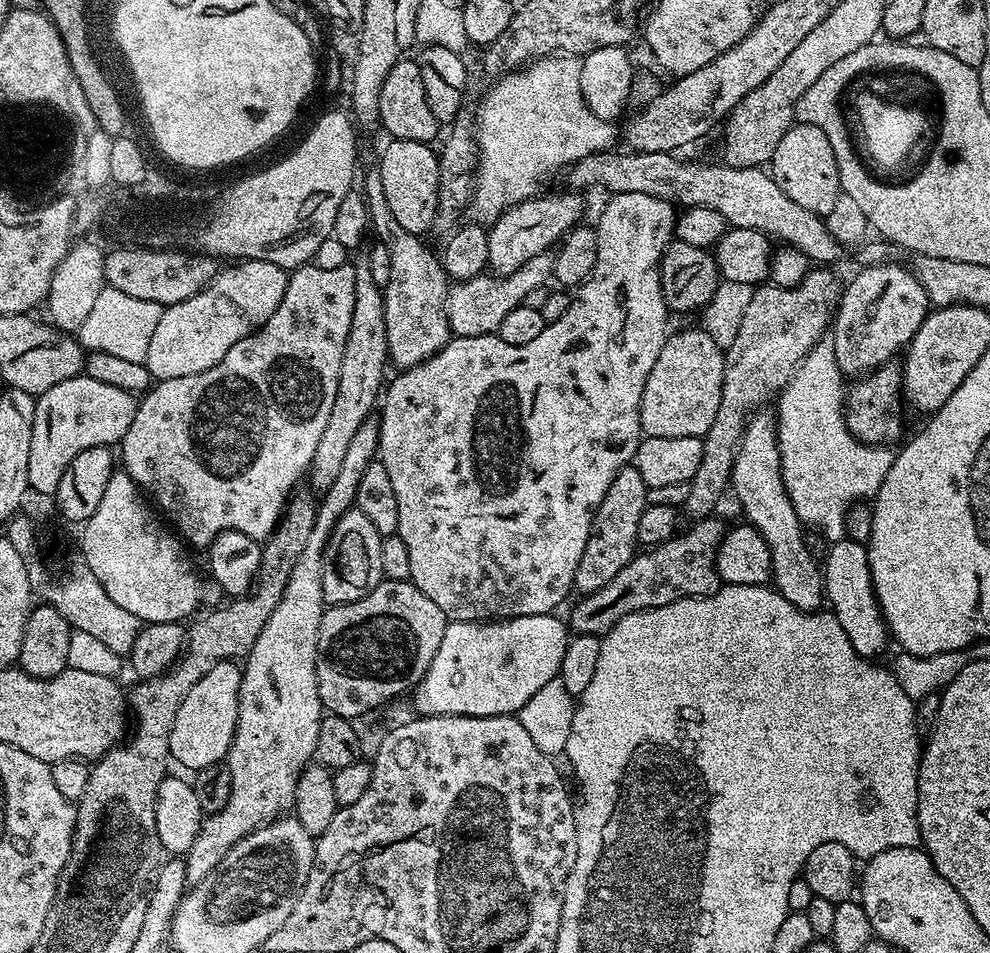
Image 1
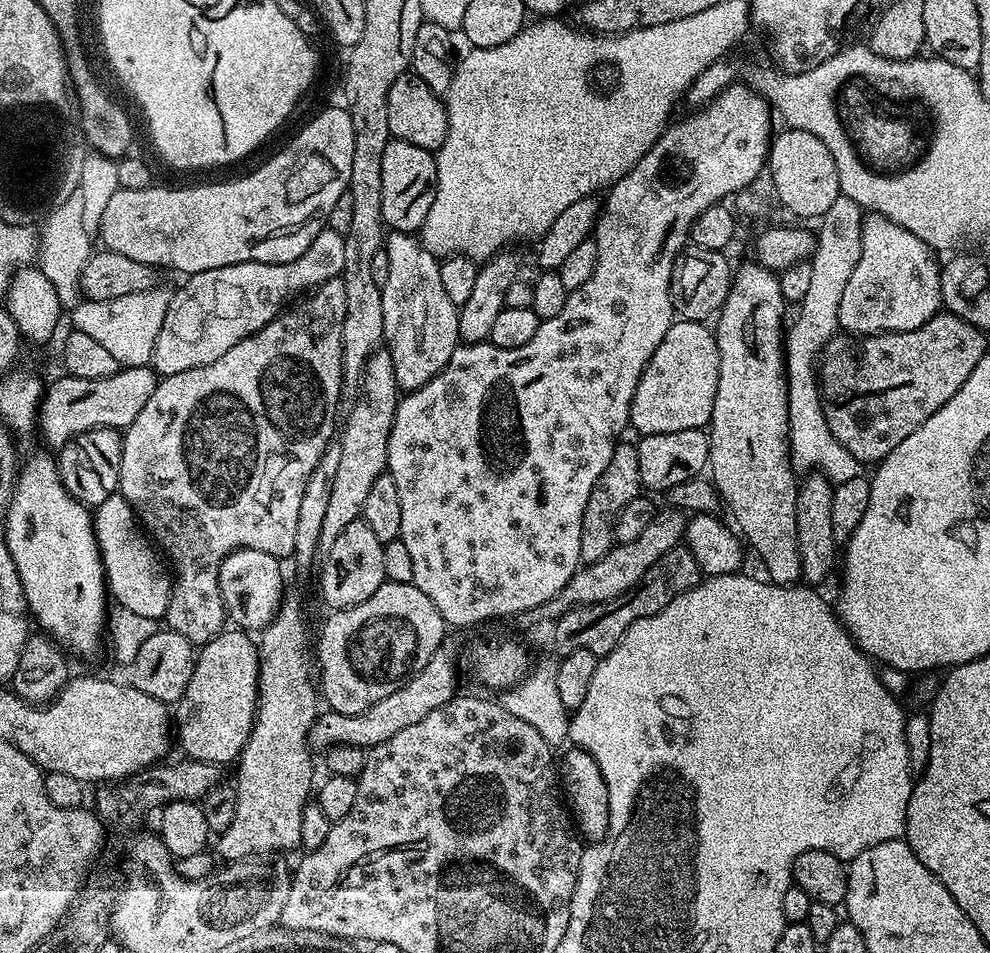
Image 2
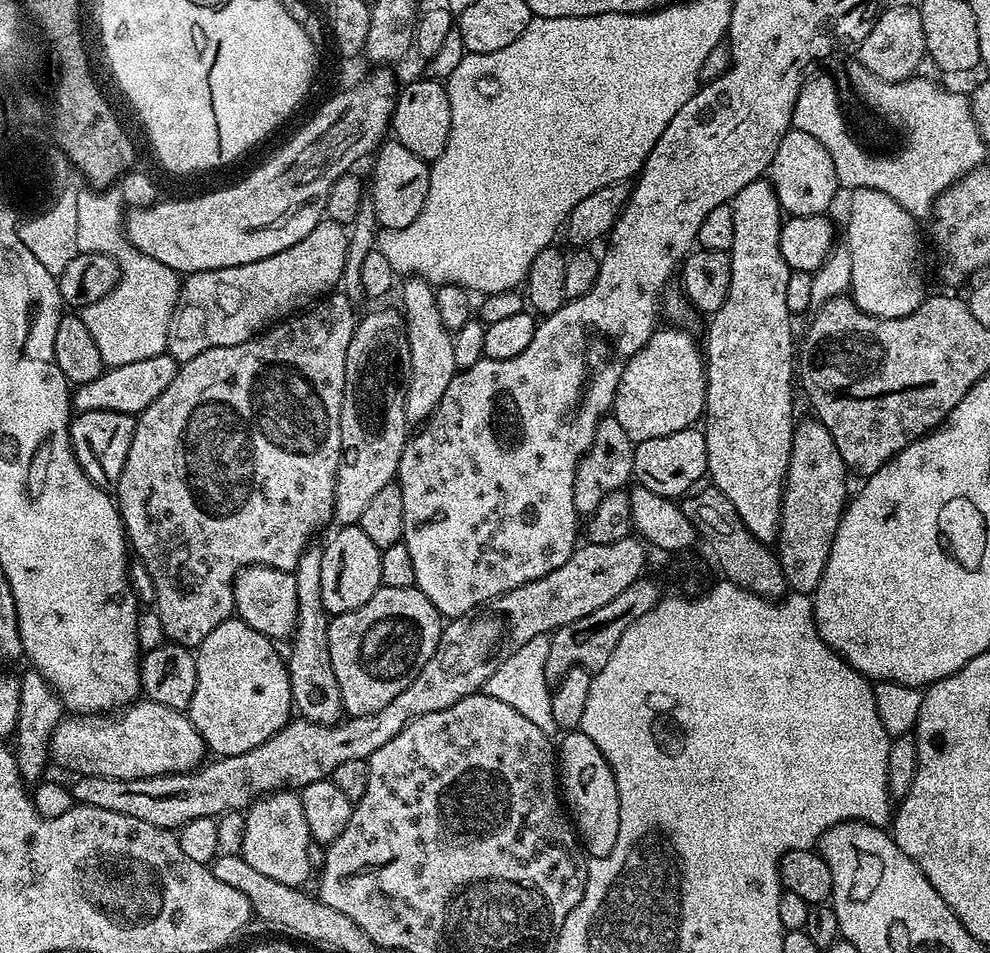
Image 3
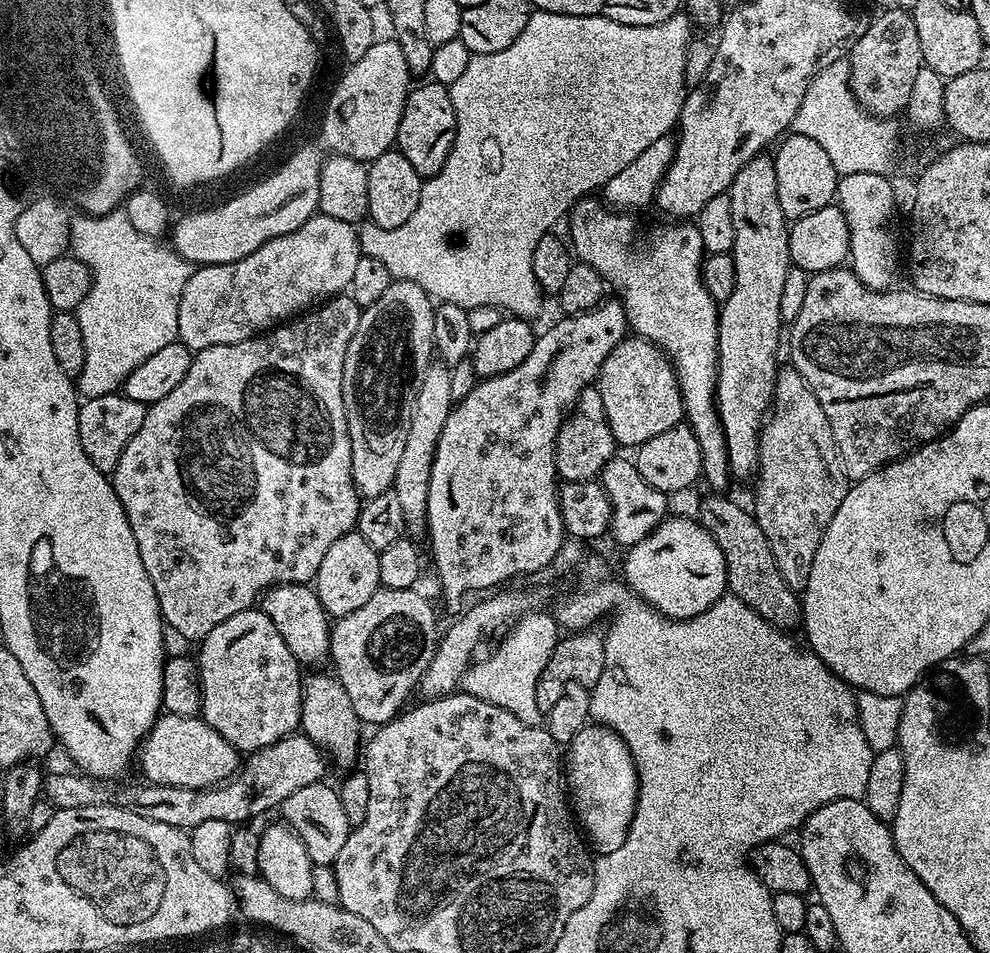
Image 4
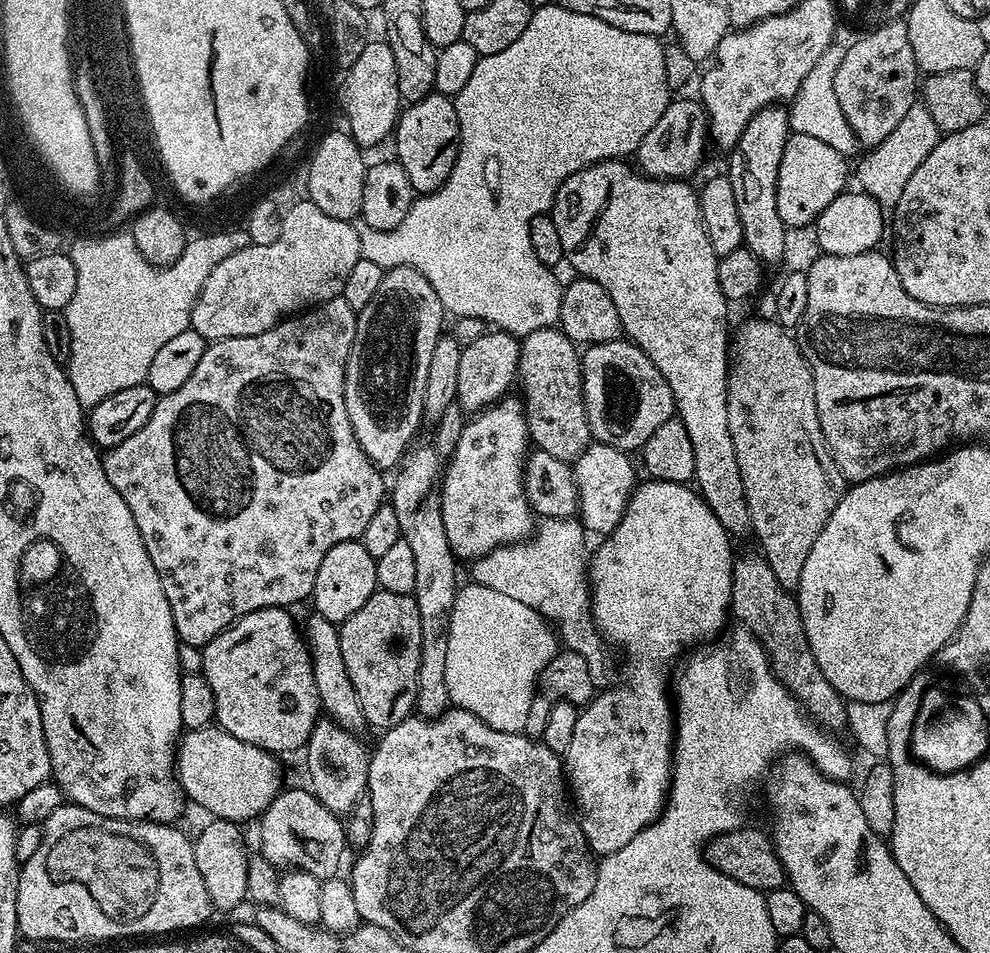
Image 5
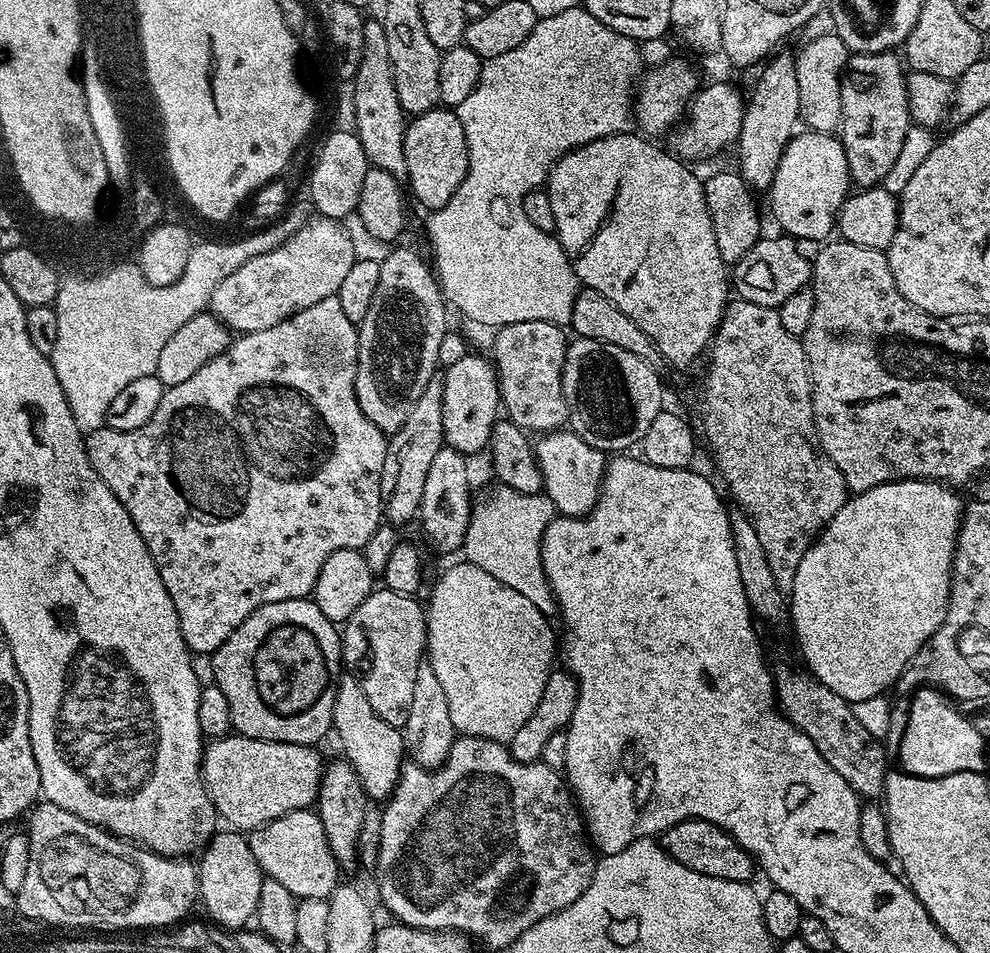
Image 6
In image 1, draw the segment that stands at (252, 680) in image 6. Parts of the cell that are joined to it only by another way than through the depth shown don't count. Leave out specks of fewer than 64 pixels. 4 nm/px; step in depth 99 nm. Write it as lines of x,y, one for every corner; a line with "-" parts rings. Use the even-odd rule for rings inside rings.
223,660
210,674
198,678
194,690
182,698
182,706
174,714
174,730
170,730
170,757
175,763
177,760
184,768
199,770
227,757
238,722
241,675
239,663

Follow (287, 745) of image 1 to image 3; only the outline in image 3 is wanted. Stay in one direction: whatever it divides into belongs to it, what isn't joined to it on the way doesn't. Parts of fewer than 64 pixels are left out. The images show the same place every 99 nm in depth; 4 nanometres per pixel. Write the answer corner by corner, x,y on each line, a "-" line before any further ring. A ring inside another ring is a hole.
380,308
369,316
361,315
350,338
350,350
346,350
346,382
340,415
340,465
336,475
334,509
335,523
340,526
359,525
366,506
382,491
382,486
397,479
402,450
410,439
410,425
406,418
410,342
403,311
393,308
-
281,790
261,796
247,809
246,838
242,838
240,855
258,870
258,874
266,874
266,878
274,878
274,882
282,882
291,888
304,886
308,875
314,872
307,861
307,848
313,843
302,802
295,791

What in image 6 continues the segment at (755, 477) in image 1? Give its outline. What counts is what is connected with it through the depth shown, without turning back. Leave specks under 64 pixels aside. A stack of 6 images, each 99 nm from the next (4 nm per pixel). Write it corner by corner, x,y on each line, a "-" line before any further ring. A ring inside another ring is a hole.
777,51
759,69
760,77
752,88
752,96
750,92
747,97
742,130
734,145
736,156
740,159
740,165
738,165
740,177
757,193
767,193
771,189
772,179
778,170
778,162
792,137
797,135
798,125
801,123
796,57
791,51
789,53
784,51

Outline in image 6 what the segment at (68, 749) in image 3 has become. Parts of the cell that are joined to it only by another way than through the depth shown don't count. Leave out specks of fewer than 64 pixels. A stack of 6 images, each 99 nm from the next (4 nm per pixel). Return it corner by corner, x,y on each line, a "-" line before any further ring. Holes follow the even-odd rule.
229,734
213,739
204,749
202,775
216,815
229,829
247,834
263,824
303,808
311,809
320,794
326,760
306,744

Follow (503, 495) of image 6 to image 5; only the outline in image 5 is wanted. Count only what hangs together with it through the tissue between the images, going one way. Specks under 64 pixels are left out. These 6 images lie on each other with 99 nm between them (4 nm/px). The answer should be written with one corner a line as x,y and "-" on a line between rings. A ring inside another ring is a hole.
541,519
527,540
522,540
519,544
503,544
501,548
495,548
493,552
488,552
475,561
471,565
471,579
530,606
530,610
551,622
563,647
570,652
582,653
590,666
592,679
600,682
603,681
604,671
608,668
608,656
604,653
605,641
592,621
592,594
588,583
590,548
584,545
584,536
586,537
586,529
579,519

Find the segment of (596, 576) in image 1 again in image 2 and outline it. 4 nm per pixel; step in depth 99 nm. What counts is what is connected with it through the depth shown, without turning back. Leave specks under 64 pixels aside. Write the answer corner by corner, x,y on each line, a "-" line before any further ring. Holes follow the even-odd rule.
617,443
610,458
610,466
602,470
602,478
590,490
586,510
582,514
582,538
580,539
580,558
584,564
593,564
605,556
614,547
613,525
620,512
631,499
641,495
640,471
638,470
638,450
635,443

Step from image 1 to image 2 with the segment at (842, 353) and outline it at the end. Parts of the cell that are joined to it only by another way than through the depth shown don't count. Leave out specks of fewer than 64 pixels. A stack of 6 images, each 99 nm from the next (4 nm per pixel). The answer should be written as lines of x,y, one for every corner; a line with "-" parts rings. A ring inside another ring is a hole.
869,215
865,219
860,234
862,250
858,258
858,266
850,274
850,282
846,282
846,290
842,293
842,302
838,302
839,327
845,333
854,336
876,336
879,332
909,332
918,330
929,318
941,311
940,269
936,264
937,257
930,251
922,238
914,238
910,230
887,220
885,216

